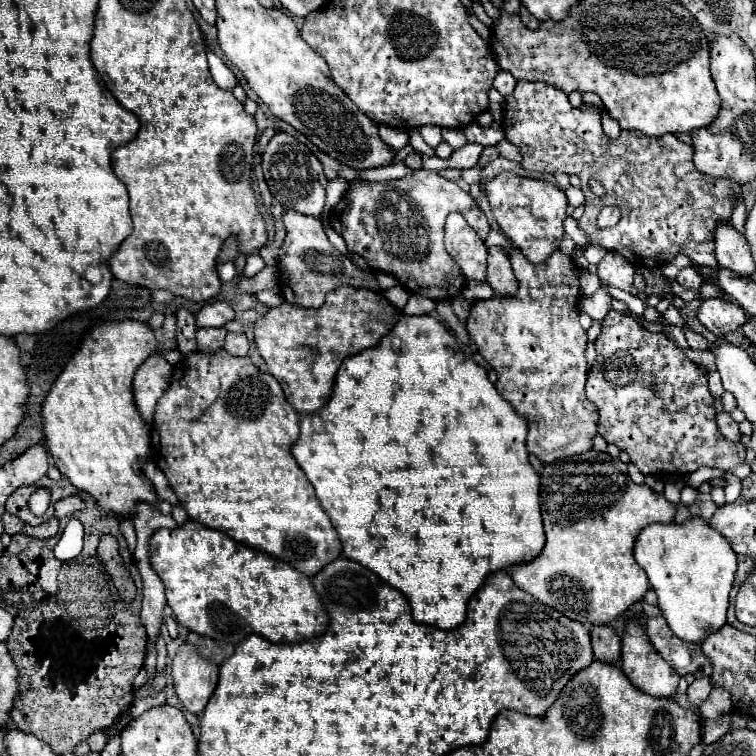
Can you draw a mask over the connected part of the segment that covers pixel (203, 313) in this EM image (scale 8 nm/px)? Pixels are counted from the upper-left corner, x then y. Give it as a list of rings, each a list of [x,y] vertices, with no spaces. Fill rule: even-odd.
[[[215,301],[203,307],[195,317],[197,317],[199,327],[223,327],[227,321],[235,319],[235,311],[231,309],[229,303]]]

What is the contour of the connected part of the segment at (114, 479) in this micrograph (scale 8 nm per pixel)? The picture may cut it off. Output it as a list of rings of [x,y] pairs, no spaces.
[[[109,321],[97,325],[87,333],[79,351],[73,355],[63,373],[57,377],[43,405],[45,443],[51,457],[55,459],[55,467],[79,491],[89,493],[105,515],[113,515],[117,519],[121,517],[131,519],[135,513],[135,505],[141,501],[153,507],[159,505],[153,483],[141,471],[141,463],[145,459],[151,459],[151,445],[149,445],[151,437],[147,429],[149,425],[143,421],[133,401],[133,387],[131,387],[137,367],[143,365],[145,359],[153,353],[157,353],[157,339],[147,325],[139,321]]]

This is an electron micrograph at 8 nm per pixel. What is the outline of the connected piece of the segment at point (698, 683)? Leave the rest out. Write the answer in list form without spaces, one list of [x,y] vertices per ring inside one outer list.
[[[705,677],[705,679],[695,679],[695,681],[689,685],[689,689],[687,689],[689,703],[691,703],[693,707],[699,707],[699,705],[709,697],[711,689],[713,689],[713,685],[711,685],[711,679],[709,679],[709,677]]]

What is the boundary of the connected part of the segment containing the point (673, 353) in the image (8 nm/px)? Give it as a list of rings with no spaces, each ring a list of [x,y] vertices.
[[[609,311],[603,319],[603,331],[595,341],[597,359],[587,375],[587,399],[599,407],[599,435],[617,445],[629,455],[635,467],[643,475],[655,475],[661,479],[689,475],[699,467],[715,467],[729,471],[735,465],[745,463],[745,447],[733,445],[719,433],[715,423],[715,399],[709,395],[707,377],[699,365],[689,361],[687,355],[663,333],[649,333],[633,317]]]

